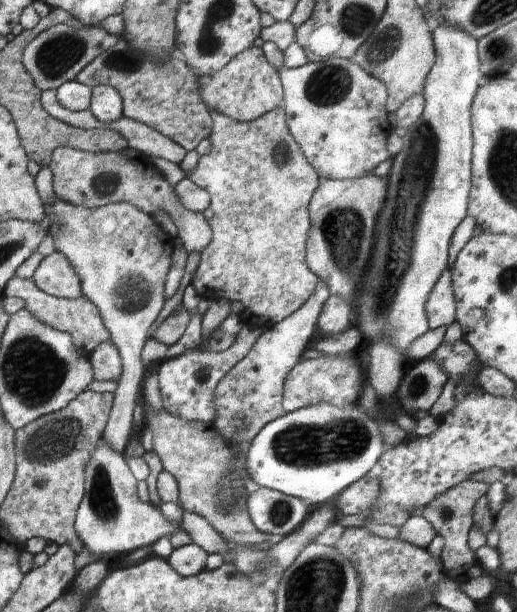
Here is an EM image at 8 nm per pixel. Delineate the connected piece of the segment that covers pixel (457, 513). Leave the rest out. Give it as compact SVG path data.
M473 479L466 480L454 486L453 489L447 490L446 493L439 494L438 498L435 498L429 505L423 506L422 509L425 520L433 526L435 534L444 540L441 554L444 569L447 570L448 576L459 585L469 579L467 571L471 566L477 564L477 555L469 548L467 535L474 526L473 508L477 504L477 500L488 493L488 485Z

